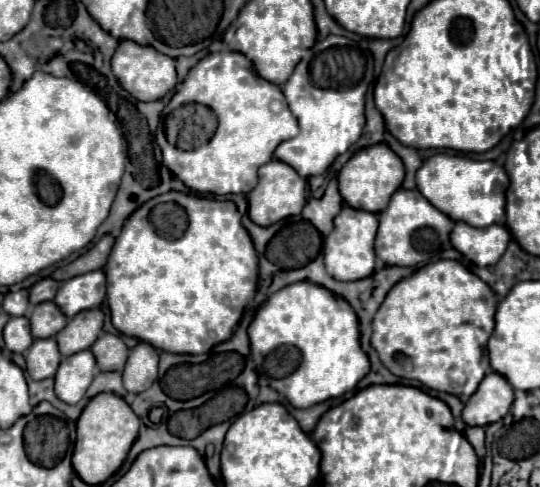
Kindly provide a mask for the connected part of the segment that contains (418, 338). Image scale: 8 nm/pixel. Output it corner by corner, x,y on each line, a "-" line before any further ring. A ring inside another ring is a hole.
438,260
418,268
414,274
398,282
382,306
378,308
372,322
372,346
376,348
382,364
398,378
418,380
426,388
450,392
454,396
468,398
474,394
482,378
486,376
490,362
486,342
494,328
496,294
482,282
474,272
470,272
458,260

